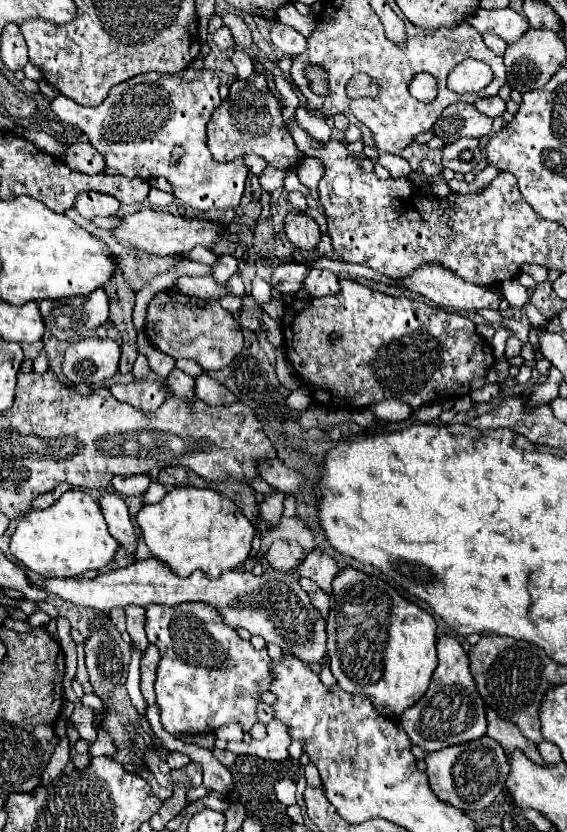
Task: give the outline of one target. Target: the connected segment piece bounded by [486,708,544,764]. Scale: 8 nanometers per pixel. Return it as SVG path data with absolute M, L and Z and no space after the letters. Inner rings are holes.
M486 708L486 718L488 718L488 736L494 738L496 742L500 742L506 752L520 748L534 762L544 764L542 756L536 750L536 744L530 742L528 738L524 738L522 732L518 730L518 726L514 726L514 722L506 722L506 718L498 718L498 714L494 714L494 710L488 710L488 708Z

